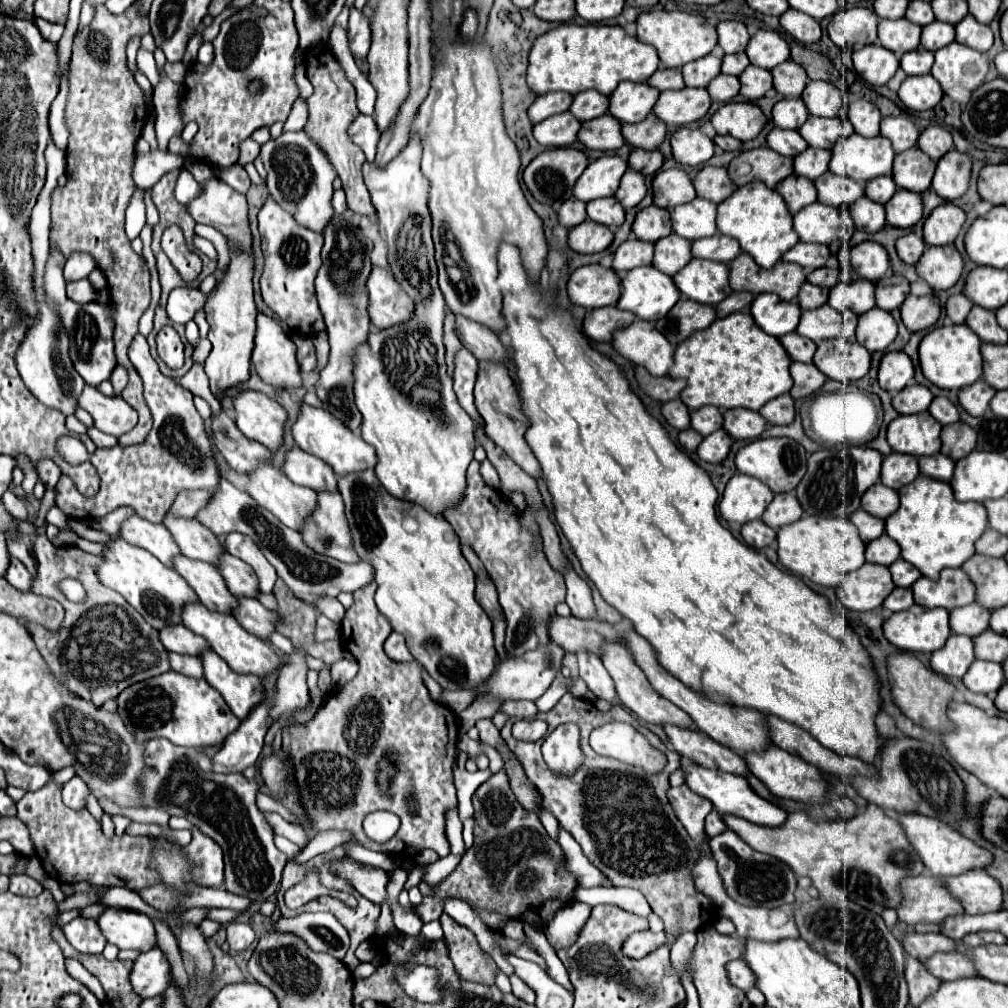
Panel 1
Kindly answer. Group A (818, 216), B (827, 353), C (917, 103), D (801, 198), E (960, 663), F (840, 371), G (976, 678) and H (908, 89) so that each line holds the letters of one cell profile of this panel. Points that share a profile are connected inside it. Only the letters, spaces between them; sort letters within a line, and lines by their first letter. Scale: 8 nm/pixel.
A
B F
C H
D
E
G

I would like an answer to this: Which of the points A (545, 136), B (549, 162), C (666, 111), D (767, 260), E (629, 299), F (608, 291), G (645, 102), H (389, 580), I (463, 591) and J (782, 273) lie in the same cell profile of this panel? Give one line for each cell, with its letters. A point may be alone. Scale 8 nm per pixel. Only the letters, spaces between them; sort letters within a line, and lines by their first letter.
A
B
C
D
E
F
G
H I
J

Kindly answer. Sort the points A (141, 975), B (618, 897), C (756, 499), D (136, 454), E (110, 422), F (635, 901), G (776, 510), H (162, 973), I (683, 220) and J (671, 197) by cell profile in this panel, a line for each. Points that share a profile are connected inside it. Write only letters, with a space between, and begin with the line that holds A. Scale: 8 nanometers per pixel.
A H
B F
C
D
E
G
I
J

